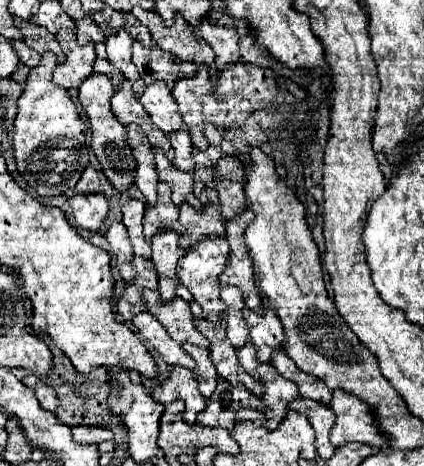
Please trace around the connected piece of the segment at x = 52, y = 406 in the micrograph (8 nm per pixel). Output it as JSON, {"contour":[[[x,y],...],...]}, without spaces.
{"contour":[[[37,381],[33,389],[35,389],[35,393],[37,393],[37,399],[39,399],[41,407],[45,407],[47,411],[55,411],[55,409],[57,409],[59,401],[57,401],[57,395],[55,395],[55,391],[53,391],[49,385],[45,385],[45,383]]]}

